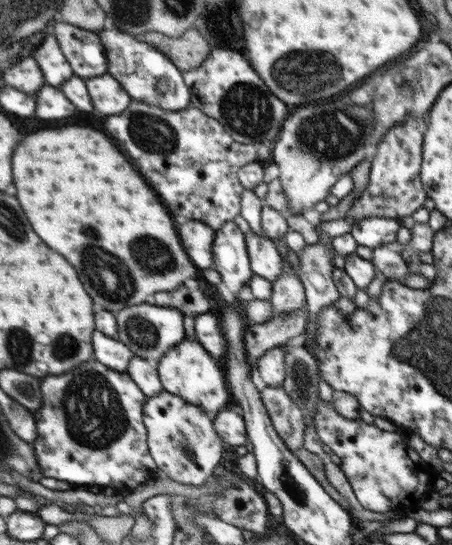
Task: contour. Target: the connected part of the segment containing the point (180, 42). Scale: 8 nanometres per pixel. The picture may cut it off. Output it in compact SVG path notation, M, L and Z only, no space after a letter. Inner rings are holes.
M188 29L175 38L158 32L146 32L140 38L151 47L160 49L181 72L196 68L210 51L208 41L196 29Z

